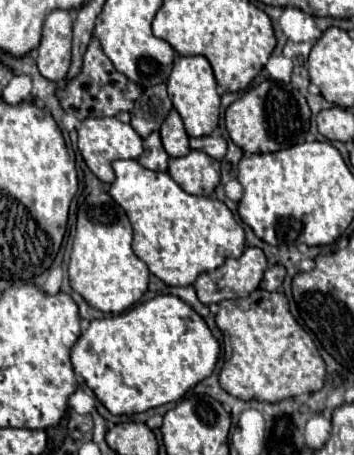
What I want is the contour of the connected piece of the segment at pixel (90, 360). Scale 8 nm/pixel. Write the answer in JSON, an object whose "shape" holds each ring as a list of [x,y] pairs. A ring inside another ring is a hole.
{"shape":[[[157,295],[131,311],[117,317],[91,321],[87,331],[77,339],[71,349],[71,363],[77,375],[83,377],[87,387],[113,415],[145,413],[153,407],[179,401],[189,389],[213,373],[219,359],[219,343],[205,325],[205,321],[179,297]]]}

